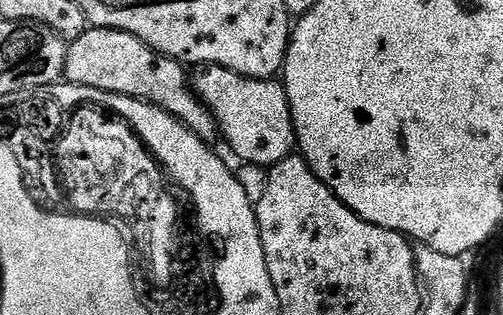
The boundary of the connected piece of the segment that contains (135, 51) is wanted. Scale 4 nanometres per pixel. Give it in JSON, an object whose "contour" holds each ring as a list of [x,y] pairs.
{"contour":[[[89,27],[77,41],[68,45],[63,80],[69,85],[97,89],[105,95],[117,93],[123,97],[139,97],[140,100],[148,101],[152,105],[164,109],[170,115],[174,115],[186,127],[190,127],[190,131],[197,133],[202,140],[211,142],[212,136],[215,138],[218,133],[216,120],[213,119],[211,111],[201,103],[200,98],[190,88],[189,74],[187,72],[184,74],[183,68],[185,69],[185,66],[177,58],[158,55],[156,50],[149,47],[142,39],[138,39],[126,31]]]}

